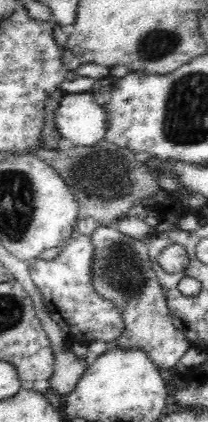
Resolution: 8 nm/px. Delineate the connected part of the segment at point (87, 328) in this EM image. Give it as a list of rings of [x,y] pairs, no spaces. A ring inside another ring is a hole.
[[[72,231],[64,240],[60,253],[52,261],[34,259],[29,263],[29,274],[40,289],[46,314],[56,321],[63,339],[90,344],[94,341],[113,342],[124,332],[120,311],[111,301],[98,295],[92,287],[91,265],[94,248],[90,235]]]

